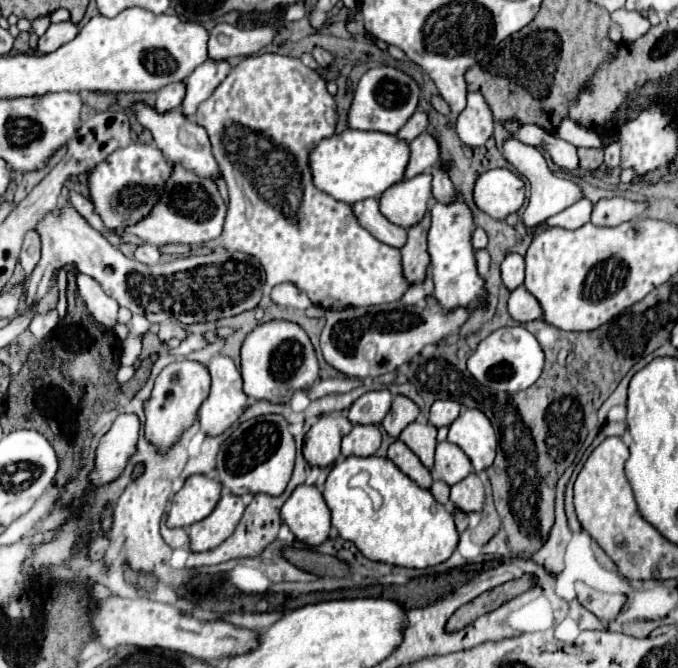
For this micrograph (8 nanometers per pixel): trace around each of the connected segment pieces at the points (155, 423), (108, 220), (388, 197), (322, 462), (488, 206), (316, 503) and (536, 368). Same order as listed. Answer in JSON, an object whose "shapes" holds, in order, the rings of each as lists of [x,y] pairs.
{"shapes":[[[[176,361],[170,363],[160,371],[160,375],[154,381],[150,397],[144,401],[144,437],[148,443],[158,447],[160,451],[168,451],[174,447],[182,433],[192,427],[192,423],[198,419],[198,409],[208,397],[210,391],[210,375],[206,365],[196,361]]],[[[132,143],[124,149],[116,149],[104,163],[90,171],[90,201],[106,227],[122,231],[124,225],[136,223],[150,213],[154,203],[160,199],[160,191],[170,177],[170,171],[172,165],[162,157],[162,151],[156,145]]],[[[428,171],[404,179],[390,189],[386,189],[380,199],[378,207],[380,213],[394,225],[404,229],[416,225],[428,211],[428,201],[432,197],[432,175]]],[[[322,415],[304,437],[304,459],[316,467],[332,465],[340,455],[340,441],[354,425],[346,417]]],[[[490,169],[476,179],[474,203],[492,219],[504,219],[510,213],[516,213],[524,199],[524,183],[510,169]]],[[[298,485],[282,507],[282,521],[304,545],[318,547],[330,533],[330,509],[314,485]]],[[[500,327],[478,343],[476,351],[468,357],[466,367],[474,375],[474,379],[484,387],[490,387],[494,391],[516,393],[536,383],[544,367],[544,351],[526,327]]]]}

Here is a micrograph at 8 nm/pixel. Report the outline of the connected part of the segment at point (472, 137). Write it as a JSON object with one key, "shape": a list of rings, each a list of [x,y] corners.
{"shape":[[[478,91],[468,93],[468,105],[458,115],[456,131],[458,137],[470,147],[480,147],[490,139],[494,131],[494,119],[484,95]]]}

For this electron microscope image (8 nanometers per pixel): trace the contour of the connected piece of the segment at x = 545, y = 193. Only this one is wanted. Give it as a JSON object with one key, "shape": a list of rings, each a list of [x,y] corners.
{"shape":[[[512,137],[512,139],[508,139],[508,141],[504,143],[504,151],[502,151],[502,153],[504,153],[504,157],[508,159],[508,163],[510,163],[520,175],[524,175],[524,177],[530,181],[528,207],[526,207],[526,211],[524,211],[522,217],[520,217],[520,221],[522,221],[526,227],[534,227],[534,225],[538,225],[538,223],[544,223],[548,217],[564,211],[566,207],[574,205],[576,201],[580,201],[580,199],[584,197],[582,187],[580,187],[578,183],[574,183],[574,181],[570,181],[570,179],[560,179],[560,177],[556,177],[556,175],[548,169],[546,159],[542,157],[542,153],[540,153],[536,147],[524,145],[524,143],[520,143],[518,139]]]}

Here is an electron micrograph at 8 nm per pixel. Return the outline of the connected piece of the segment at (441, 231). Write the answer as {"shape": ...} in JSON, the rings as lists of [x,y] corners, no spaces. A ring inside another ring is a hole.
{"shape":[[[458,197],[458,201],[450,205],[442,205],[436,201],[430,209],[430,215],[432,215],[432,227],[428,231],[428,251],[434,277],[434,297],[446,311],[456,307],[476,309],[476,305],[484,297],[484,279],[476,271],[474,249],[470,243],[474,227],[472,213]]]}

